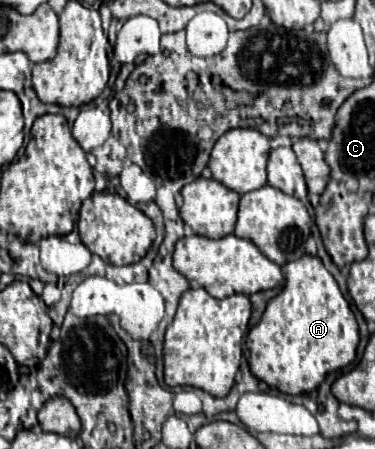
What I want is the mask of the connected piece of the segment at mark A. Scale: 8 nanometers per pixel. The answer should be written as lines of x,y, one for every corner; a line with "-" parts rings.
304,254
300,260
288,262
280,266
286,276
286,284
280,290
278,296
274,296
260,322
250,328
246,336
248,346
248,364
252,374
258,380
264,380
268,386
284,392
284,394
302,394
302,392
314,392
318,384
326,378
330,370
342,370
350,366
356,358
356,346
358,346
358,322
354,312
350,310
348,300
342,296
334,276
324,268
322,260
318,256

